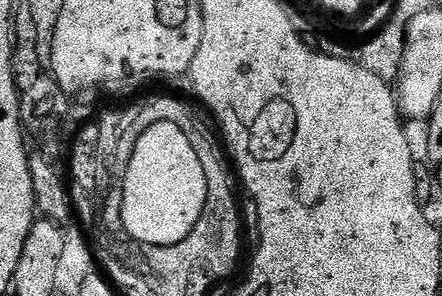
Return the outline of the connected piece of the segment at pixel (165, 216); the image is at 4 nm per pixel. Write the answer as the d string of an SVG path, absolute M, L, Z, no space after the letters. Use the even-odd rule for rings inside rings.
M157 123L143 128L136 135L136 144L123 181L124 200L120 222L129 240L163 247L178 245L178 241L182 241L182 237L189 235L190 229L198 225L198 217L202 217L202 209L206 205L206 173L202 173L202 161L198 161L198 153L194 153L190 137L186 137L178 125Z

